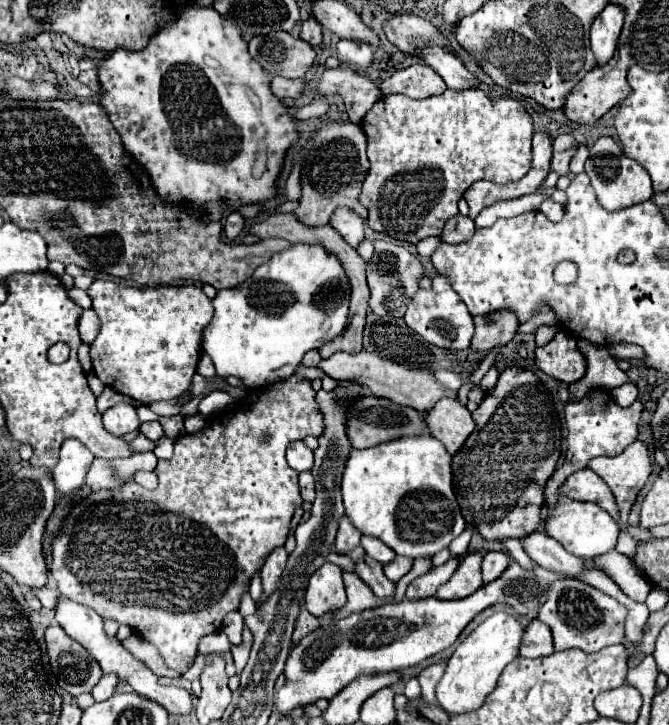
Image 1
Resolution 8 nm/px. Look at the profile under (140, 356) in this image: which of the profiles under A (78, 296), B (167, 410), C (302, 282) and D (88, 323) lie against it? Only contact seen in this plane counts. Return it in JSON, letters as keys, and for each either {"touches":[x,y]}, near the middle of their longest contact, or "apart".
{"A":{"touches":[90,298]},"B":{"touches":[159,401]},"C":{"touches":[206,325]},"D":{"touches":[99,323]}}

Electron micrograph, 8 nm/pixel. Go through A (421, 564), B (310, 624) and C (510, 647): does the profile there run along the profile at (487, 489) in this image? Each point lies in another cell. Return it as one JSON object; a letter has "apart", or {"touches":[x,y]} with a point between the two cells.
{"A":"apart","B":"apart","C":"apart"}

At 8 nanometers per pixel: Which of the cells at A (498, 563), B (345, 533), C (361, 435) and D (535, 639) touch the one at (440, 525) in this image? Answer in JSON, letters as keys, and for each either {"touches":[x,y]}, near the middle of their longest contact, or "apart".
{"A":"apart","B":{"touches":[353,524]},"C":{"touches":[390,441]},"D":"apart"}

